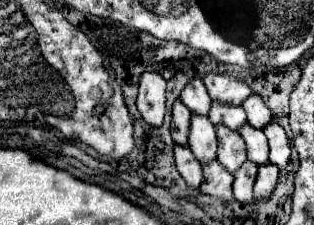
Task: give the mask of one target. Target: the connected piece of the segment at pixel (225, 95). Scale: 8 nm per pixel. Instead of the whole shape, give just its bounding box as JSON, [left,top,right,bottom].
[203,74,251,106]

